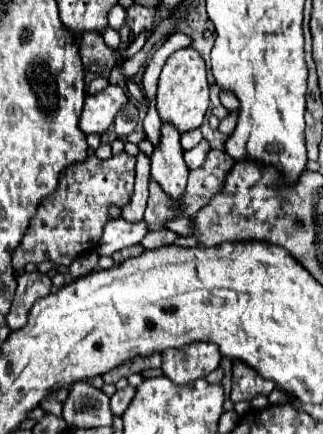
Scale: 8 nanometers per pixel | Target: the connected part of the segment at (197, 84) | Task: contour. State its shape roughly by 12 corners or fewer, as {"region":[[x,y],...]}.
{"region":[[187,47],[157,83],[161,123],[201,127],[209,107],[205,61]]}

